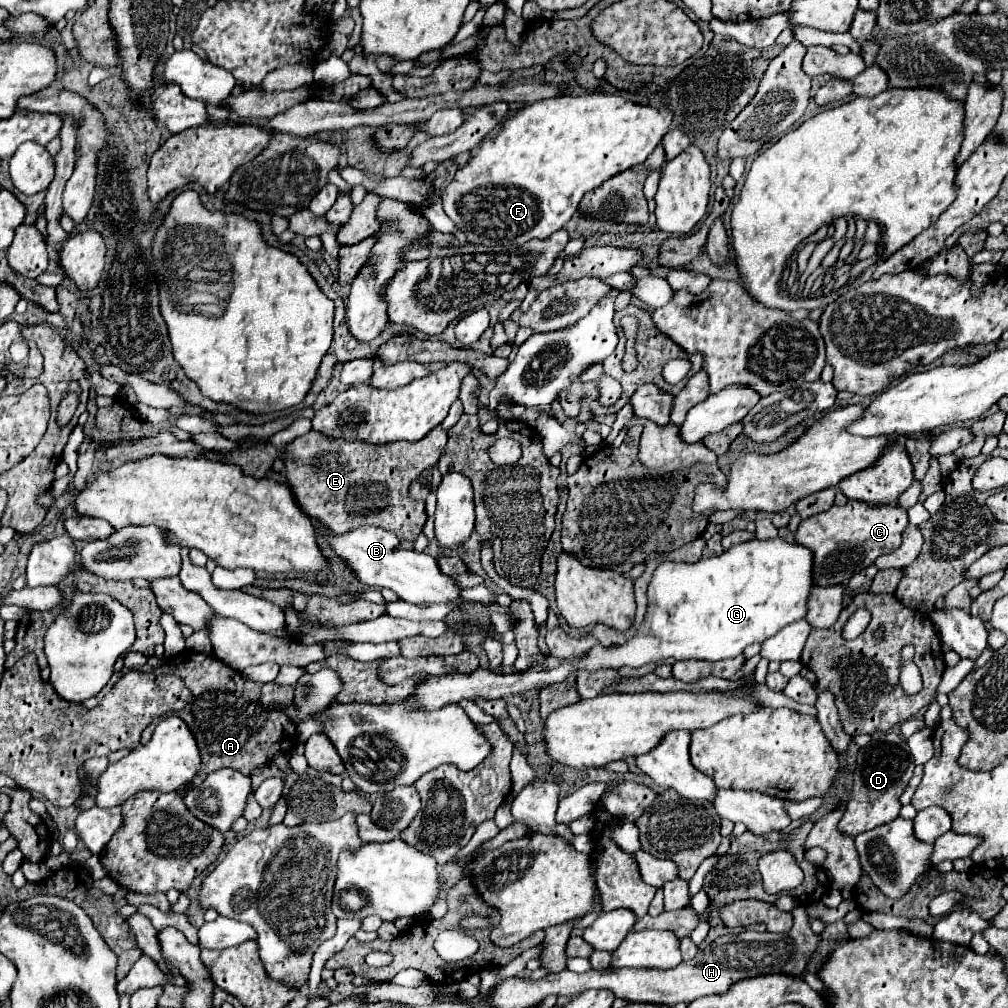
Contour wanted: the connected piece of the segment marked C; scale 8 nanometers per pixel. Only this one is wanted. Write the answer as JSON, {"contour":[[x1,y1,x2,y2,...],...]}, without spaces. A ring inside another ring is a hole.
{"contour":[[848,501,842,507,834,505,826,513,818,513,818,515,812,515,812,517,804,519,800,523,798,531,794,533,794,541,798,545,808,547,812,551,812,555,814,555,814,585,818,585,818,587,846,585,852,575,856,575,862,569,866,569,868,565,872,565,876,561,876,557,892,553,902,543,902,531,906,527,908,527,908,515,898,505,876,505,876,507,870,507,870,505]]}

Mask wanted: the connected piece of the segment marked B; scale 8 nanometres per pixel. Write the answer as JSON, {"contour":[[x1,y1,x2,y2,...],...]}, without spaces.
{"contour":[[356,527,346,535,326,531,334,555,348,565,354,577,368,587,392,589,400,599,408,603,446,603,460,597,460,587,452,577,444,575,434,557,416,551,404,551,398,537,392,531,380,527]]}

